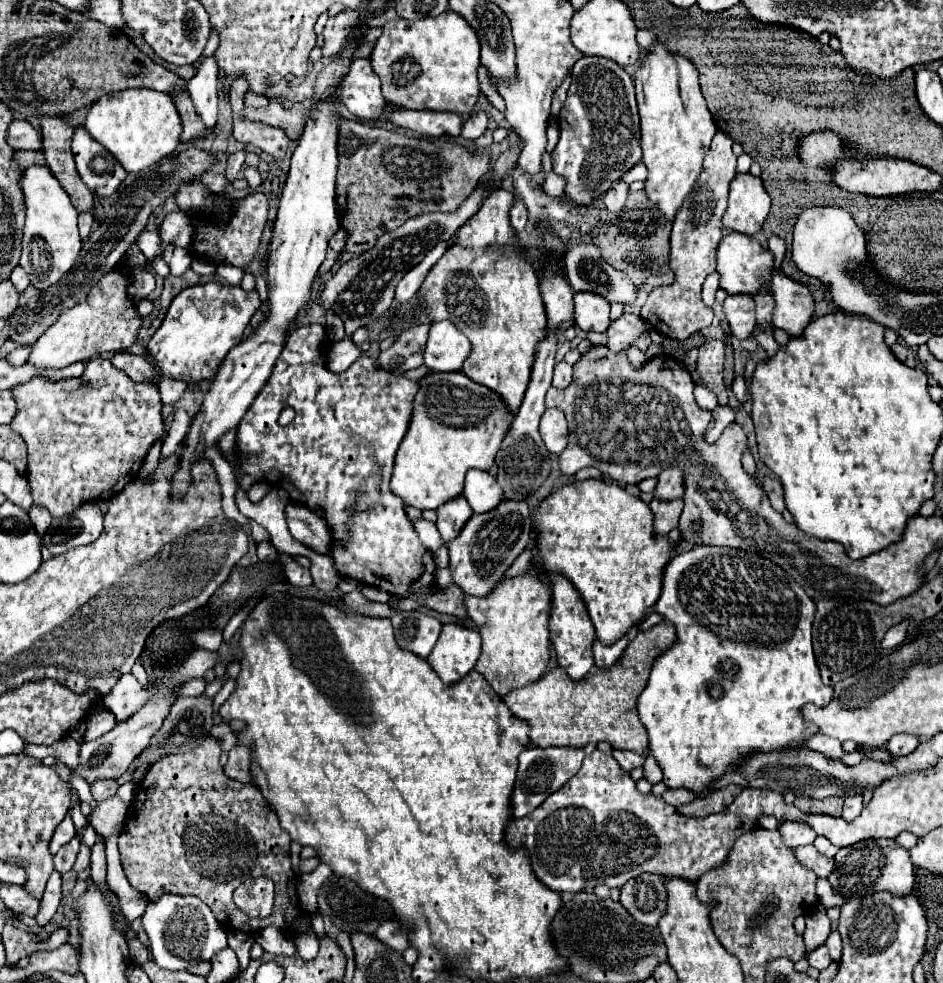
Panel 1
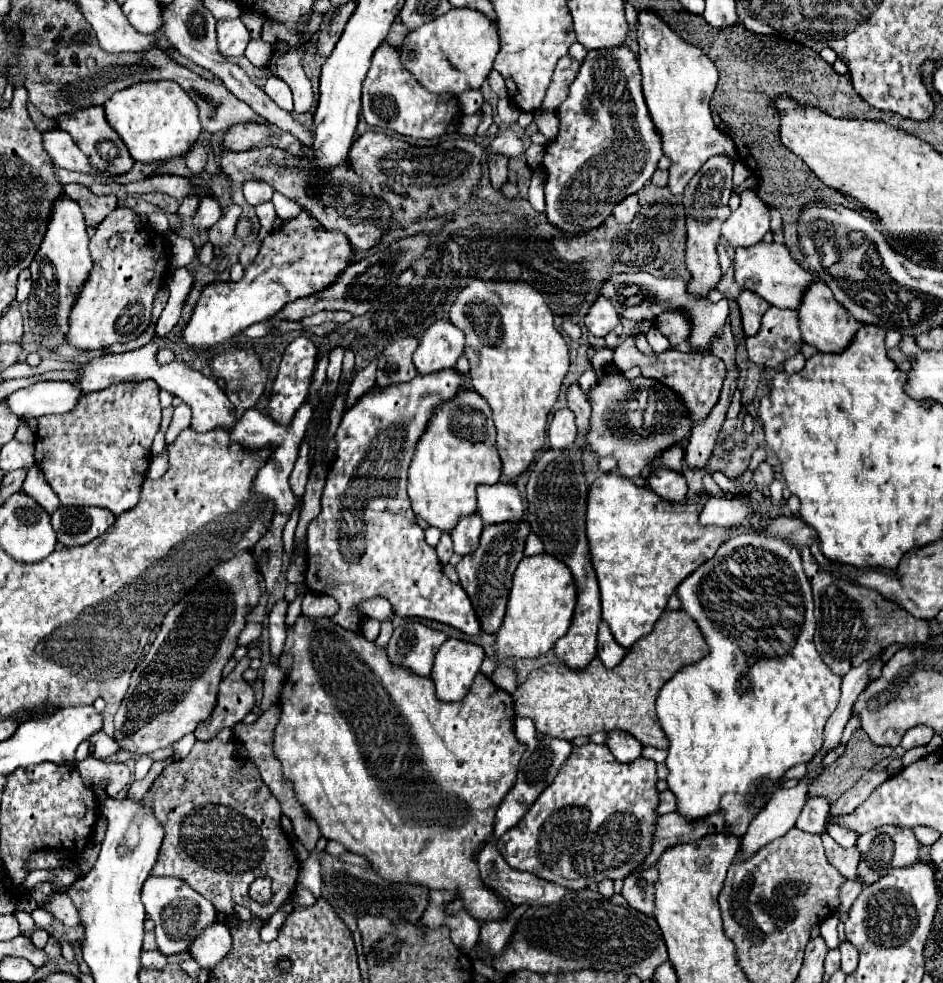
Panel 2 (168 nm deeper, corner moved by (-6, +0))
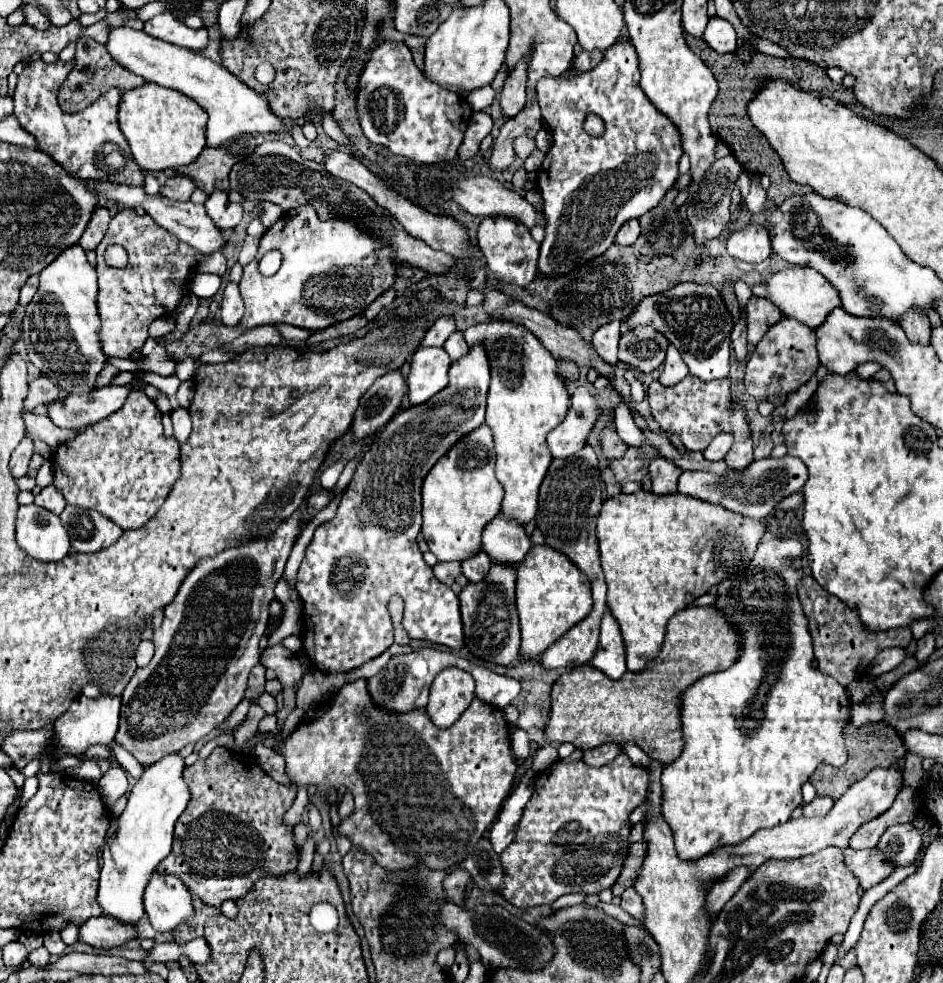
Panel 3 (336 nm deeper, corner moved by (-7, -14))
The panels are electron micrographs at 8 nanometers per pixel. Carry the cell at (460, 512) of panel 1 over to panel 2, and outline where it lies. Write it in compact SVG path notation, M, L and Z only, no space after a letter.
M478 514L466 516L466 520L458 522L458 528L454 528L452 540L454 540L454 552L460 556L466 556L474 552L480 544L480 534L482 534L482 520Z

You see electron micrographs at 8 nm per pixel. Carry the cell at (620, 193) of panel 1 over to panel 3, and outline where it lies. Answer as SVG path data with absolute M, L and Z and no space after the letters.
M631 220L631 222L625 222L625 224L623 224L623 230L619 230L619 234L617 234L617 244L629 246L629 244L633 244L637 238L639 238L639 222L637 222L637 220Z

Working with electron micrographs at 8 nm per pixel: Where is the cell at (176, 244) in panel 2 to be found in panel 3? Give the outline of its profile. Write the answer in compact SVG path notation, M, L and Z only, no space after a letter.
M195 272L193 276L189 276L189 290L199 296L199 298L211 298L221 286L221 278L215 274L203 274L203 272Z

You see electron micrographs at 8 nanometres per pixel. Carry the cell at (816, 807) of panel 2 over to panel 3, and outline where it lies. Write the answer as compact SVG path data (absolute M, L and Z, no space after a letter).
M815 796L813 802L803 804L803 816L805 816L805 818L825 816L831 808L833 808L833 800L831 800L831 798L827 798L827 796Z

